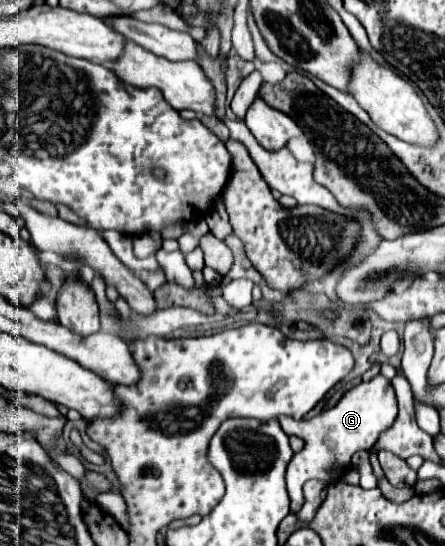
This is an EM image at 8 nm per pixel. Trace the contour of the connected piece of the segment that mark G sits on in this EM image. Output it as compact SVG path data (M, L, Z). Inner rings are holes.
M377 374L369 382L361 382L347 390L341 400L329 408L317 414L315 418L309 420L293 420L293 418L281 418L279 424L285 428L285 434L289 436L299 436L305 440L305 448L295 454L287 466L287 492L289 498L293 500L293 512L295 508L299 510L303 506L303 484L309 478L319 478L323 482L329 482L329 468L341 468L347 470L351 456L359 450L369 450L379 434L393 424L397 418L397 402L391 400L391 382Z

